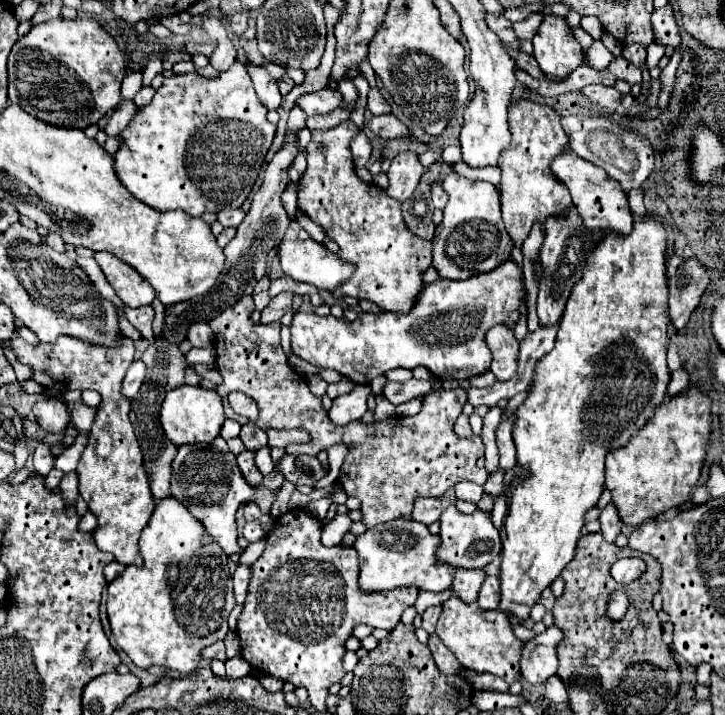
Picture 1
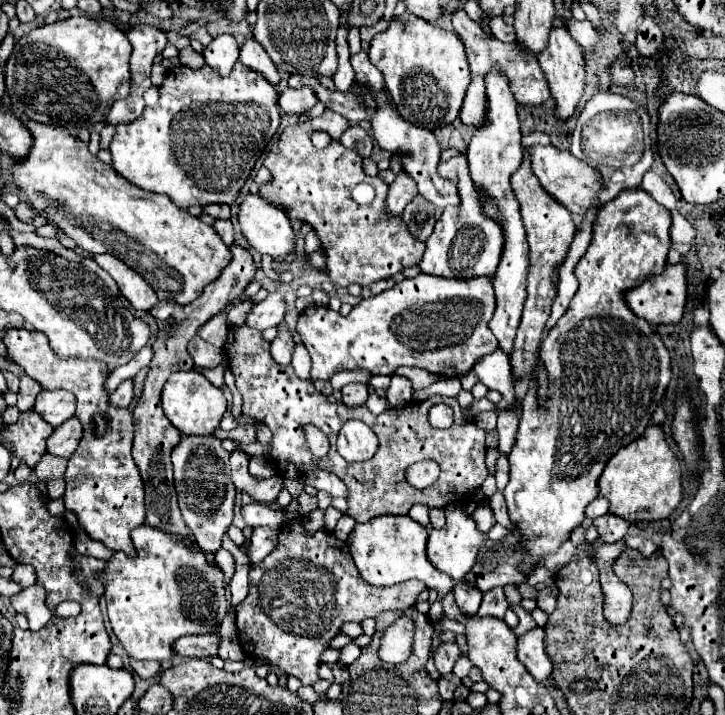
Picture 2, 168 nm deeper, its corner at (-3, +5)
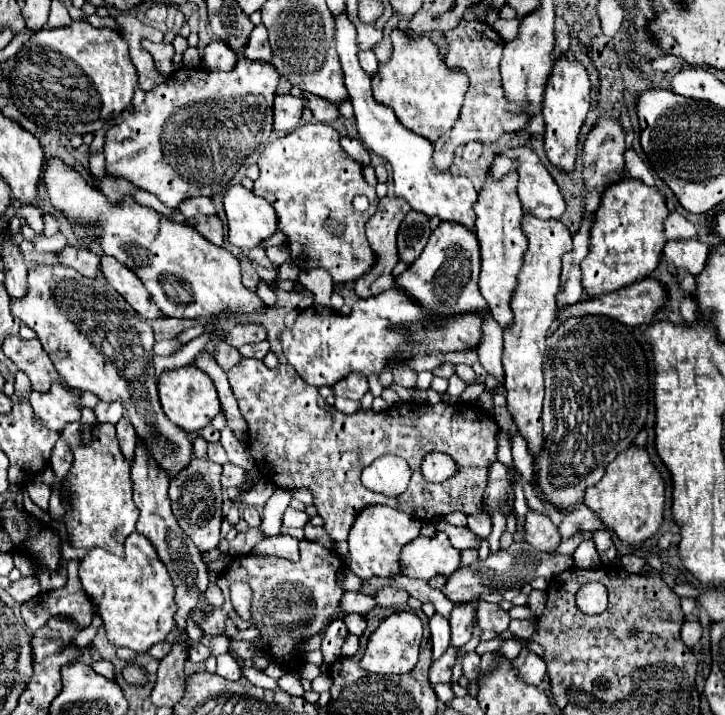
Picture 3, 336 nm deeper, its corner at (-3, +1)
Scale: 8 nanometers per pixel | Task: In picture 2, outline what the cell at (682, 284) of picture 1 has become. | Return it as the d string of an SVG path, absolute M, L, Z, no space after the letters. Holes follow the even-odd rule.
M676 264L676 266L666 266L666 270L660 276L652 276L642 282L642 286L632 288L626 294L626 302L630 310L634 310L636 316L646 318L652 326L658 324L678 324L684 314L686 306L686 296L688 296L688 280L686 280L686 264Z

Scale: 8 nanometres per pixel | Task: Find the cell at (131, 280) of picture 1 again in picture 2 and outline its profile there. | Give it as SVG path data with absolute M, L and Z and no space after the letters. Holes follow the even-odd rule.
M96 254L94 260L100 268L104 268L116 280L120 292L132 304L132 308L142 312L152 310L152 306L158 302L158 296L148 286L148 282L140 278L140 274L136 274L132 268L128 268L124 262L114 258L112 254Z

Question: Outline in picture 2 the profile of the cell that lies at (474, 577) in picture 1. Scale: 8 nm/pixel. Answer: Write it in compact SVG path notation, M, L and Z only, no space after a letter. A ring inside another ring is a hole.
M458 582L452 592L454 592L454 598L464 614L470 614L470 616L476 614L478 606L482 602L482 594L480 594L480 590L476 590L476 586L468 586L466 582Z

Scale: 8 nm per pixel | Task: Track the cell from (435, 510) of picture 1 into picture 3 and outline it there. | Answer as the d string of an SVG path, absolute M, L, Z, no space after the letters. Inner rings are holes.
M436 520L434 526L436 526L436 530L446 532L446 536L448 536L450 542L452 542L452 546L458 548L458 550L478 550L478 548L480 548L482 538L476 536L476 534L472 534L468 528L452 526L452 524L448 524L446 520Z

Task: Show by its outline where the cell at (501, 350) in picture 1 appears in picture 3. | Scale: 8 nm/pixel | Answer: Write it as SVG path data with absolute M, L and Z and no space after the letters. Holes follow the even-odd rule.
M516 172L506 174L502 180L494 180L488 176L474 206L478 214L476 236L480 242L480 294L488 302L494 320L502 328L508 328L512 322L510 298L516 288L516 276L522 268L524 252L528 248L526 234L522 232L522 206L516 194L516 182Z

